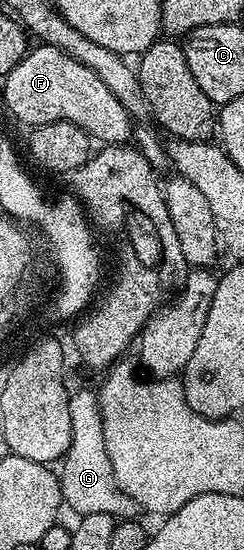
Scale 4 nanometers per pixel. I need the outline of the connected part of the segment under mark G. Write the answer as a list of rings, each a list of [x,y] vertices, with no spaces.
[[[92,387],[69,393],[68,418],[72,418],[72,442],[60,461],[60,483],[65,507],[78,512],[79,517],[103,512],[115,518],[126,518],[135,511],[132,497],[116,482],[112,462],[102,435],[102,407],[97,391]]]

